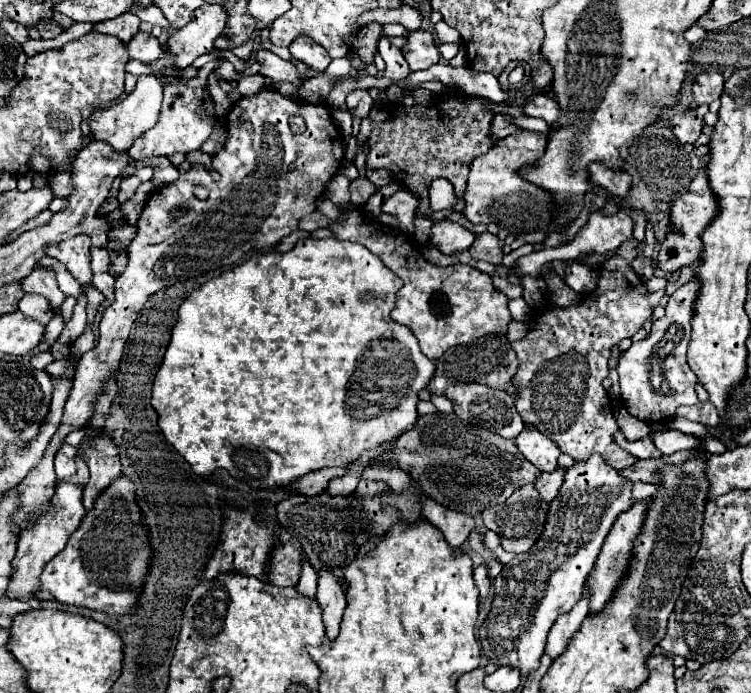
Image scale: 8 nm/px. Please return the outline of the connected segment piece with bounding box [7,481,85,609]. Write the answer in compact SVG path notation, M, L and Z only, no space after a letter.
M65 481L55 483L53 485L53 497L47 501L41 515L31 519L27 523L27 527L23 529L23 533L19 535L19 549L17 549L17 555L15 555L17 571L11 575L11 583L7 587L9 597L29 601L29 605L33 609L39 607L39 599L35 599L35 593L37 593L41 569L53 555L63 551L69 535L79 527L83 515L85 515L85 509L83 509L83 485L65 483Z

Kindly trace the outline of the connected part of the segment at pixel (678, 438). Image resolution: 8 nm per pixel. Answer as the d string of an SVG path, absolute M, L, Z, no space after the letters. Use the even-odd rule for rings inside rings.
M675 429L657 433L657 435L653 437L653 443L657 445L657 449L659 449L663 455L671 455L671 453L681 451L681 449L693 449L693 447L703 445L703 441L701 441L699 437L687 435L687 433L675 431Z

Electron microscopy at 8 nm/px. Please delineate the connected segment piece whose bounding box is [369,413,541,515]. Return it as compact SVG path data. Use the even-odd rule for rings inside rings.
M455 413L419 417L415 427L405 431L391 449L371 459L369 467L381 463L403 469L427 491L427 497L451 511L467 515L481 515L487 507L505 503L515 489L535 483L541 475L537 467L523 459L513 439L503 439L487 429L463 423Z

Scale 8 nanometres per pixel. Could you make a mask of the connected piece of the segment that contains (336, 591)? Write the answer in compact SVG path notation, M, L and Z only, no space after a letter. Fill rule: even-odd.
M319 571L319 587L315 599L323 607L323 623L327 629L327 639L335 639L339 635L339 623L345 611L345 591L339 579L331 575L331 571Z

